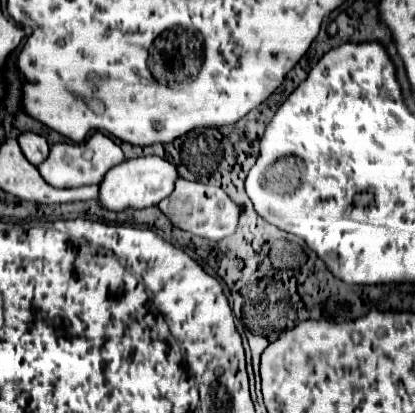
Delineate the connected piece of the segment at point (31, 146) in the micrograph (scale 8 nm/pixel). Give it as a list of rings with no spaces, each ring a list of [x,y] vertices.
[[[23,132],[23,134],[19,134],[17,140],[19,140],[19,146],[21,146],[25,158],[27,158],[31,164],[39,166],[39,164],[49,156],[49,142],[47,142],[41,134]]]

